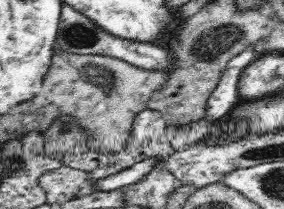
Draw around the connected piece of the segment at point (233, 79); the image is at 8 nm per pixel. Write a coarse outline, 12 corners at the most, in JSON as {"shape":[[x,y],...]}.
{"shape":[[247,47],[227,62],[206,104],[206,118],[219,124],[237,104],[240,76],[251,62]]}

